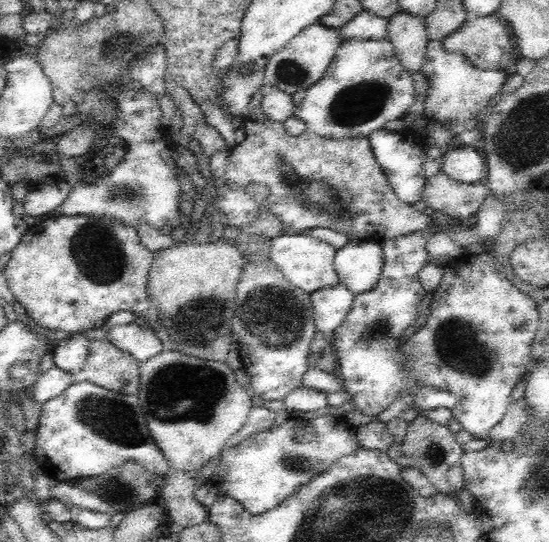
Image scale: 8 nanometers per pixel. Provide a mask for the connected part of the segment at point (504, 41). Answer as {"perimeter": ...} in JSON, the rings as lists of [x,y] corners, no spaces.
{"perimeter":[[[499,16],[475,17],[466,20],[459,30],[448,34],[443,40],[445,50],[449,52],[460,52],[467,60],[470,60],[476,68],[482,70],[503,71],[505,66],[514,66],[515,57],[511,55],[511,38],[505,22],[501,22]]]}

